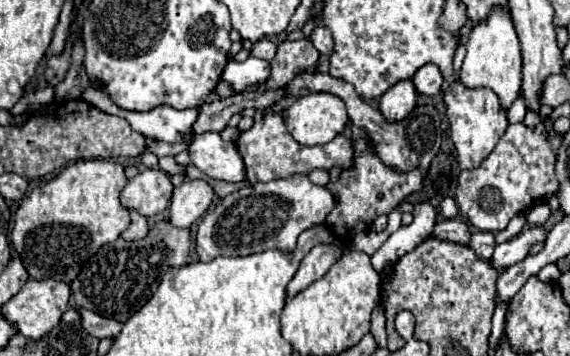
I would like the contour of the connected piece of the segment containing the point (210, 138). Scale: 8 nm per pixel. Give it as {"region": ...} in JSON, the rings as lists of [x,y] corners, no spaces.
{"region":[[[218,133],[194,135],[188,153],[192,165],[196,165],[200,171],[214,179],[228,183],[240,183],[246,179],[244,161],[236,145],[222,141]]]}

